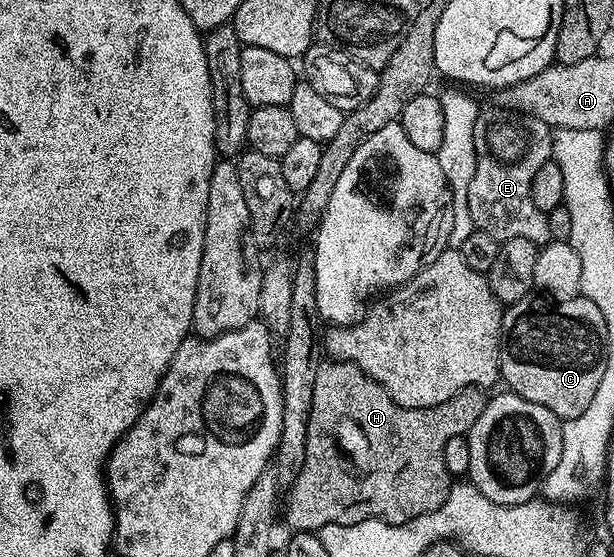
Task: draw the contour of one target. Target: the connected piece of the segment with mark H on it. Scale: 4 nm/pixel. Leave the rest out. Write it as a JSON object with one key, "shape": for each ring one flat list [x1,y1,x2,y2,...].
{"shape":[[325,359,320,362,315,374,314,391,311,394,310,417,307,419,306,455,303,458,303,467,299,471,295,483,288,486,289,498,283,501,283,521,290,525,293,531,316,531,328,525,350,525,351,523,363,523,364,521,386,521,392,525,406,525,408,521,419,519,419,515,427,515,435,511,447,499,451,478,447,471,447,463,443,463,443,450,446,449,450,439,463,437,469,434,471,427,475,427,475,419,483,415,483,407,487,400,484,388,474,387,459,391,447,403,439,403,435,407,423,407,412,409,411,407,399,407,387,391,379,383,375,383,361,368,350,361,334,361]]}

